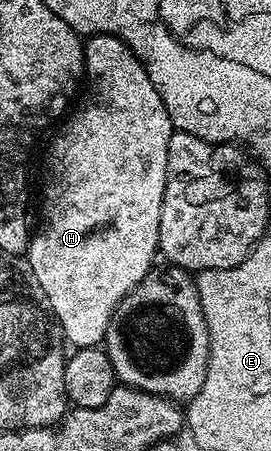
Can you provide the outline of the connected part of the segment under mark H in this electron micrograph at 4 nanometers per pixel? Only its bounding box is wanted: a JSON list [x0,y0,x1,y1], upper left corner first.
[27,33,175,349]

